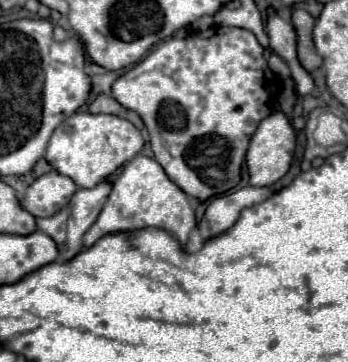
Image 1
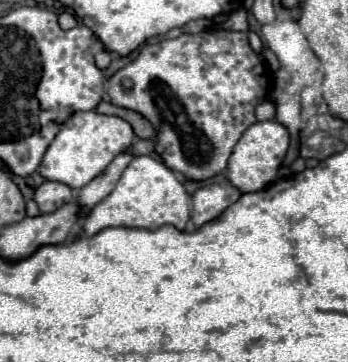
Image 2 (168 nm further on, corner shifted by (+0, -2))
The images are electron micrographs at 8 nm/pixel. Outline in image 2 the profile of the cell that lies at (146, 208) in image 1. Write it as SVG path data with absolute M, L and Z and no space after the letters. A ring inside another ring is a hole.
M135 156L131 164L125 168L115 190L87 214L83 232L87 236L95 236L107 226L155 230L163 224L171 224L177 230L185 230L189 218L191 218L191 196L185 192L175 172L171 172L163 162L151 156Z

